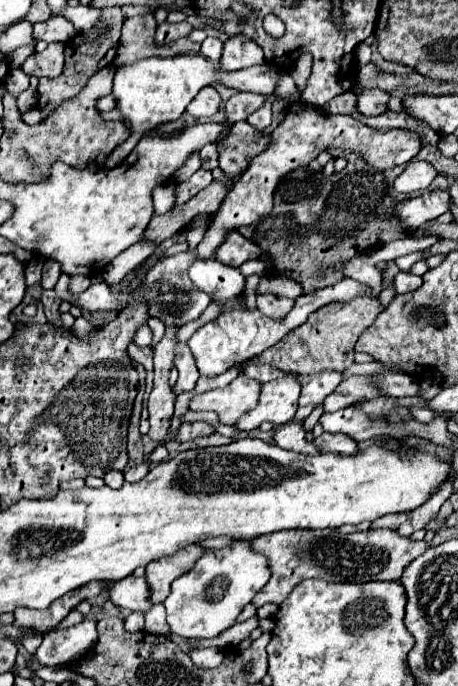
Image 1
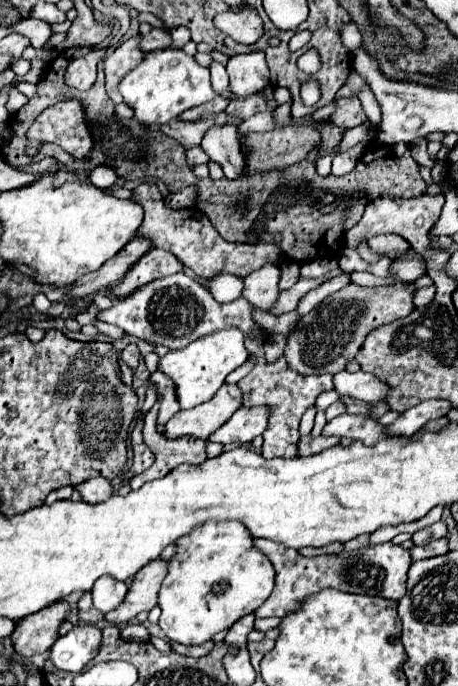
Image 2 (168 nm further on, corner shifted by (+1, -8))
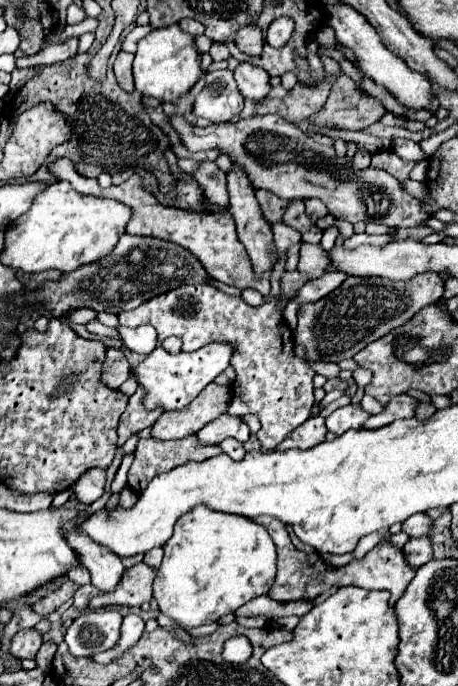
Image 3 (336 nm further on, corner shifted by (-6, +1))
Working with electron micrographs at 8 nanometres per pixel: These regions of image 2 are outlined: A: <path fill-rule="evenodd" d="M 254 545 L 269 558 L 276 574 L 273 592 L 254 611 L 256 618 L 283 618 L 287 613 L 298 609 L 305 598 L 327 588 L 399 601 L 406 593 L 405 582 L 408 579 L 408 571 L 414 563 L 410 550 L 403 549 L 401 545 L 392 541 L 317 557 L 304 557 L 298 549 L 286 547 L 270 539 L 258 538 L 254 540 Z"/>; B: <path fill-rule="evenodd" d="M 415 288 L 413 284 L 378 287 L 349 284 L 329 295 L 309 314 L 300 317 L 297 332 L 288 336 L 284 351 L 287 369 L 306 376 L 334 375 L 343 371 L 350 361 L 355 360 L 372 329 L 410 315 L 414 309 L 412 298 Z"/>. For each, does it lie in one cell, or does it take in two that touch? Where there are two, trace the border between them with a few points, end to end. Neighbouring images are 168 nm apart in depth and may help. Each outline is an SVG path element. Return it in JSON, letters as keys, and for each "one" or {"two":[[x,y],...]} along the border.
{"A":"one","B":"one"}

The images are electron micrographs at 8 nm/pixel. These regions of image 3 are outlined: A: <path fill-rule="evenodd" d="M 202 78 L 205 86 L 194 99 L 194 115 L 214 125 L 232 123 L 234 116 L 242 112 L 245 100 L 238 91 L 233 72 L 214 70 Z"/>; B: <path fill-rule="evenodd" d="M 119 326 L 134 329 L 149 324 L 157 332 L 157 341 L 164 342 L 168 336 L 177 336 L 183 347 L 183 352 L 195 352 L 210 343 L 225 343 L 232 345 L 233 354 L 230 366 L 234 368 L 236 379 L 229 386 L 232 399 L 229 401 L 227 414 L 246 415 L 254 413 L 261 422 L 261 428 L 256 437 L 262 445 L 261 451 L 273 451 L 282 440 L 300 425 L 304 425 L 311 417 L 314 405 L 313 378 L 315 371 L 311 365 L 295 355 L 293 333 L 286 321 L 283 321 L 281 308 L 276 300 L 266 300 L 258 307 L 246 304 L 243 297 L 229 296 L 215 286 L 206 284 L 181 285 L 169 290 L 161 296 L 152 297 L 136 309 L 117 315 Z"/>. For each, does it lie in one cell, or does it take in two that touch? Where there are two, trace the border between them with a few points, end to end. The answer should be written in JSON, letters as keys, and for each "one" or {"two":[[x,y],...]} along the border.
{"A":"one","B":"one"}

